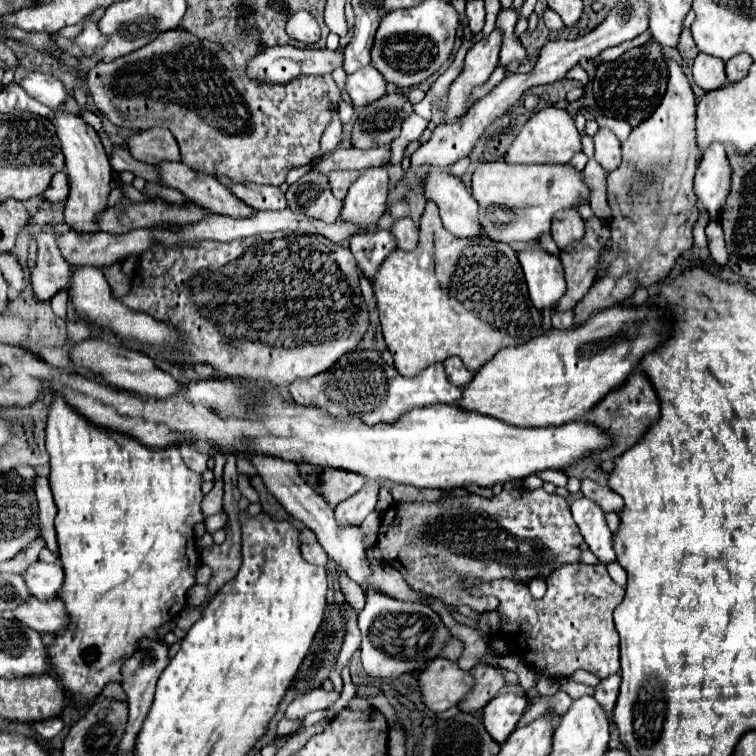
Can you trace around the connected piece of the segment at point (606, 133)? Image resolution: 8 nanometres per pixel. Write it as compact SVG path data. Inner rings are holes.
M600 128L594 136L596 144L596 162L606 170L612 172L620 164L620 140L614 136L612 130Z

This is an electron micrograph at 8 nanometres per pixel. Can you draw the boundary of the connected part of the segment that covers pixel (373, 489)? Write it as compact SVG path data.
M368 482L360 492L350 496L348 500L342 500L334 514L338 524L362 524L362 520L374 510L378 500L378 482Z

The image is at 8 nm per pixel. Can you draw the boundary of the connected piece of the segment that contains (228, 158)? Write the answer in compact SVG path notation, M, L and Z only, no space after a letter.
M166 30L162 32L156 40L152 40L150 44L122 56L122 58L116 58L112 62L98 62L94 68L88 70L86 74L86 84L88 84L88 90L92 94L92 100L98 108L98 112L102 116L106 116L110 122L114 122L116 126L124 126L124 128L152 128L152 126L164 126L168 128L174 138L178 140L178 146L180 146L180 152L182 152L182 162L188 164L192 170L196 172L206 172L206 174L222 174L222 176L228 176L230 180L238 180L238 182L254 182L254 184L272 184L272 186L280 186L282 182L286 182L286 174L290 168L294 166L304 166L308 164L320 150L320 136L324 132L324 128L328 126L330 118L332 118L332 112L338 108L338 102L340 102L340 90L336 86L336 82L332 80L330 74L326 76L300 76L298 80L292 80L290 84L258 84L258 80L250 80L250 76L246 76L246 64L248 60L252 60L254 56L258 56L258 52L264 52L264 44L262 44L262 38L258 36L256 30L246 30L242 38L238 40L232 40L230 44L214 44L214 42L208 42L208 40L200 40L196 36L192 36L190 32L186 30Z

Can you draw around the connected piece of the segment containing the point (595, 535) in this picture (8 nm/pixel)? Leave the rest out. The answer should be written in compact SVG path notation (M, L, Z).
M578 498L572 502L572 516L592 554L602 564L616 562L616 554L612 550L612 532L606 526L602 508L598 508L592 500Z

